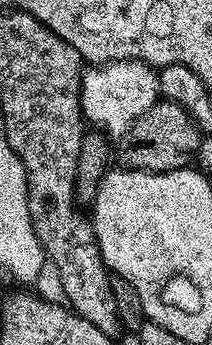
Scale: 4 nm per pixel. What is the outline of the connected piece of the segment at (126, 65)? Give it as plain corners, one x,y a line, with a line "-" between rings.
140,58
90,65
81,75
82,119
110,139
120,139
132,128
135,120
159,100
157,76
158,71

